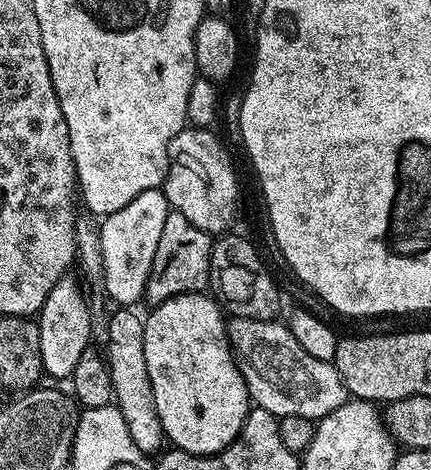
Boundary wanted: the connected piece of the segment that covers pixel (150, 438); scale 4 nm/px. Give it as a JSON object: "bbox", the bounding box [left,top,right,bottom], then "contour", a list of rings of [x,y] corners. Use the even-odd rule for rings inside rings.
{"bbox":[106,306,166,453],"contour":[[[117,306],[115,310],[108,319],[108,351],[106,347],[110,381],[114,385],[112,398],[137,448],[156,453],[165,446],[166,440],[162,421],[158,421],[158,409],[154,405],[154,389],[150,389],[150,373],[146,373],[144,319],[132,307]]]}

